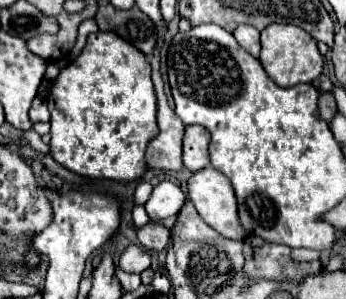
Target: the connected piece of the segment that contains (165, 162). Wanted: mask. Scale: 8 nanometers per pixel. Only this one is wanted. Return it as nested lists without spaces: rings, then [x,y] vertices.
[[[156,48],[154,58],[152,58],[152,68],[154,68],[154,86],[156,86],[156,94],[158,94],[160,134],[156,138],[152,138],[146,148],[146,164],[148,164],[148,168],[158,168],[164,172],[182,172],[184,170],[182,138],[184,138],[186,124],[176,116],[176,112],[166,102],[158,66],[160,66],[160,56],[158,56],[158,48]]]

